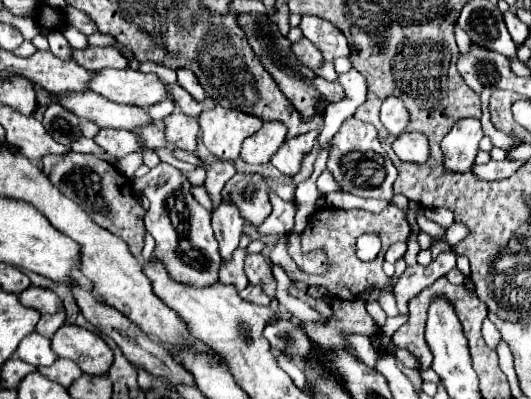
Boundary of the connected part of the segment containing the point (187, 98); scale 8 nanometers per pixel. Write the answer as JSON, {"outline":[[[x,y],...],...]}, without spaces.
{"outline":[[[172,84],[168,90],[170,90],[170,96],[176,100],[176,106],[178,106],[184,114],[188,114],[188,116],[192,116],[192,118],[198,118],[200,112],[216,106],[216,102],[214,102],[212,98],[204,98],[202,102],[194,100],[194,98],[192,98],[184,88],[180,88],[178,84]]]}

